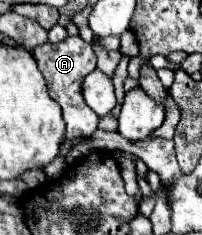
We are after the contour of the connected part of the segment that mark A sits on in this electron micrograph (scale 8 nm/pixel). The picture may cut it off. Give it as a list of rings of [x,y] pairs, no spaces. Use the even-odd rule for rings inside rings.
[[[67,36],[63,42],[45,42],[33,50],[33,56],[39,64],[39,70],[45,76],[49,94],[55,96],[55,102],[63,110],[63,120],[65,120],[65,140],[75,140],[75,138],[89,138],[99,122],[99,116],[85,104],[81,96],[81,84],[83,78],[95,70],[95,52],[93,48],[81,40],[81,36]]]

